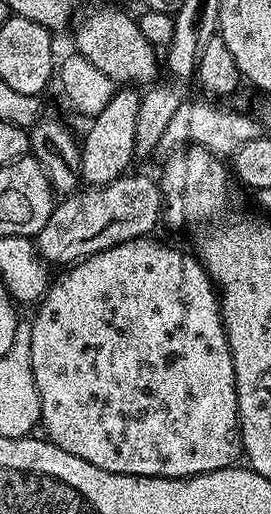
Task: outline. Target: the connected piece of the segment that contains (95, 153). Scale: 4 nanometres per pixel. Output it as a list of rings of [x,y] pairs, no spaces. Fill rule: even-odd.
[[[119,88],[101,108],[99,114],[90,119],[91,127],[87,135],[81,138],[81,149],[79,152],[78,177],[88,187],[100,187],[117,181],[126,175],[132,168],[135,155],[135,137],[137,136],[137,114],[139,112],[140,91],[135,88]]]

